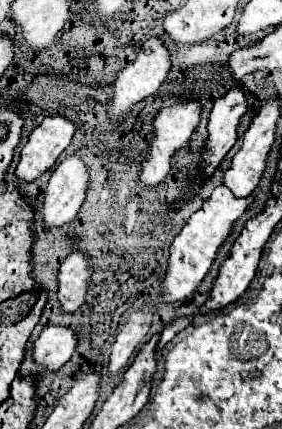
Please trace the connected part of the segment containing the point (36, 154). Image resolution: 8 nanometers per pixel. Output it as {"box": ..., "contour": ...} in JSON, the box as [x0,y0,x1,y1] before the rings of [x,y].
{"box":[16,116,76,182],"contour":[[[64,116],[44,118],[22,148],[16,176],[24,182],[32,182],[50,170],[56,164],[56,158],[70,146],[74,132],[76,124]]]}

